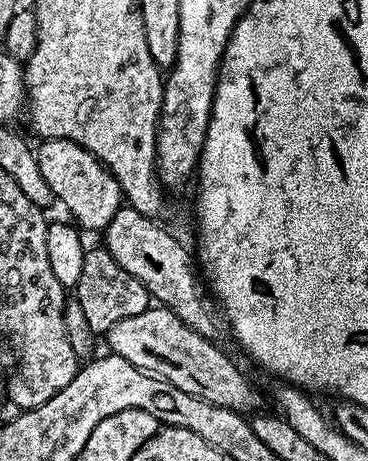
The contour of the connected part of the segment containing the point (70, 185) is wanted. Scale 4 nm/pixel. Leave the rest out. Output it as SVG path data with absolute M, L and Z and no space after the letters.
M41 140L38 145L35 148L35 159L39 174L43 174L47 186L53 188L54 197L59 198L59 204L74 216L72 219L82 229L90 228L100 233L123 207L121 188L111 170L101 165L99 158L91 155L86 148L70 140Z

